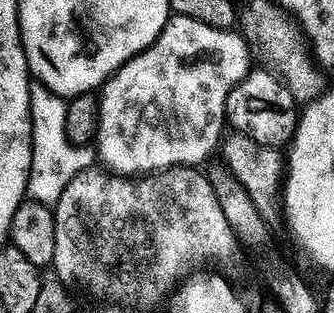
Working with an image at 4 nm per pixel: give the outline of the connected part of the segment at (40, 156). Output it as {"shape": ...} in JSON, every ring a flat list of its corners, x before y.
{"shape":[[38,86,30,93,30,117,34,119,34,149,32,150,32,166,30,167,30,186,28,196,31,201,42,196,39,204,54,206,54,196,62,196,64,190,71,184,81,172,95,167,96,152,93,147,76,147,69,142,68,134,65,133,65,120,67,101,61,96,54,95,47,88]]}

